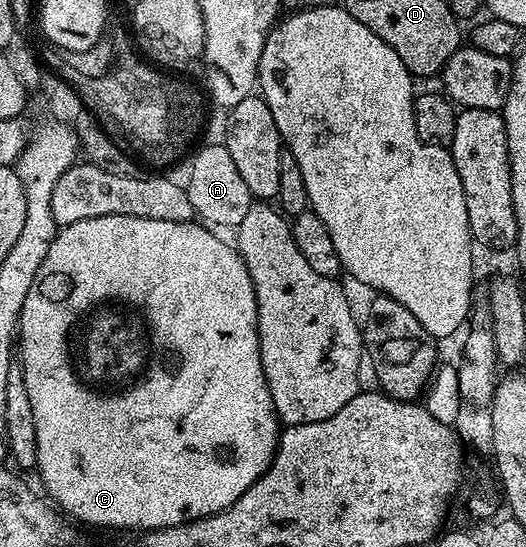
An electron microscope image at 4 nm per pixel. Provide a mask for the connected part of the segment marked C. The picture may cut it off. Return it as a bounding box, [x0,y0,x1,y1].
[17,215,281,531]

